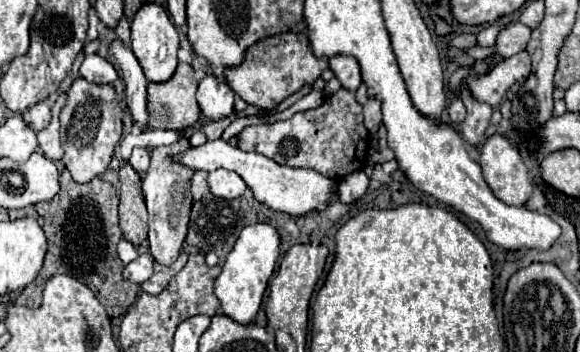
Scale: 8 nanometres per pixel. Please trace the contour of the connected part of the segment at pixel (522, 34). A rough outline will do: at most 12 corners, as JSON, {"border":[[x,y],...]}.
{"border":[[511,23],[495,47],[503,59],[525,51],[531,29]]}

